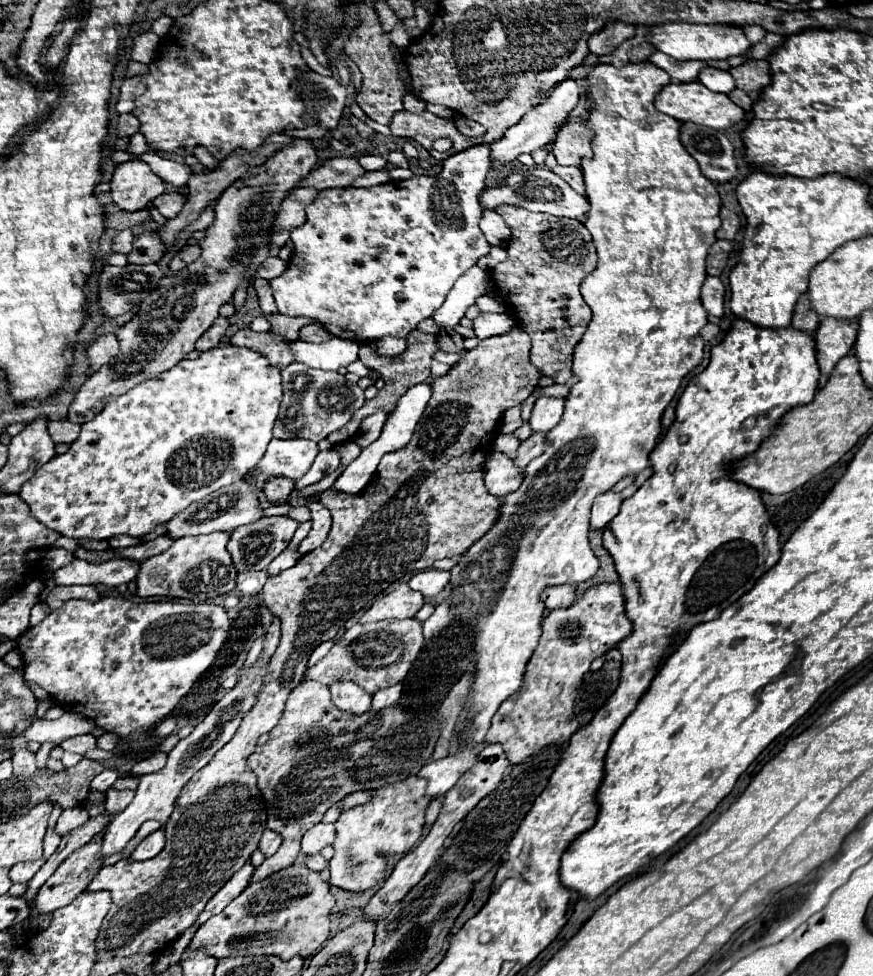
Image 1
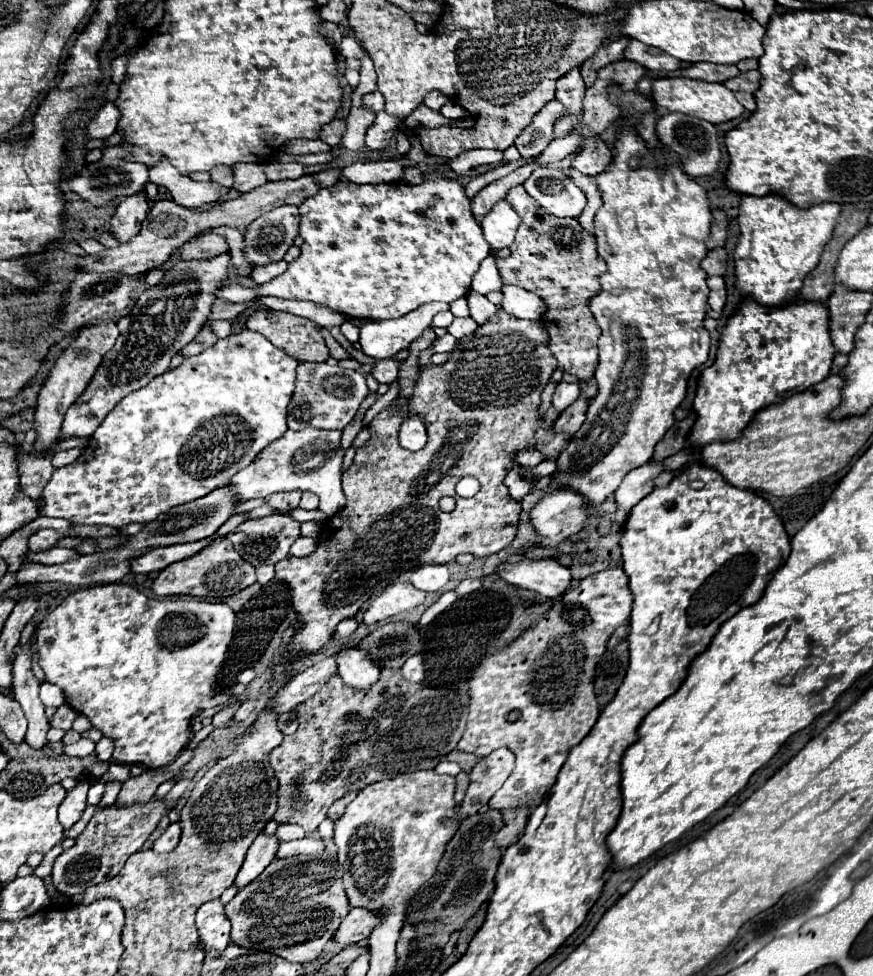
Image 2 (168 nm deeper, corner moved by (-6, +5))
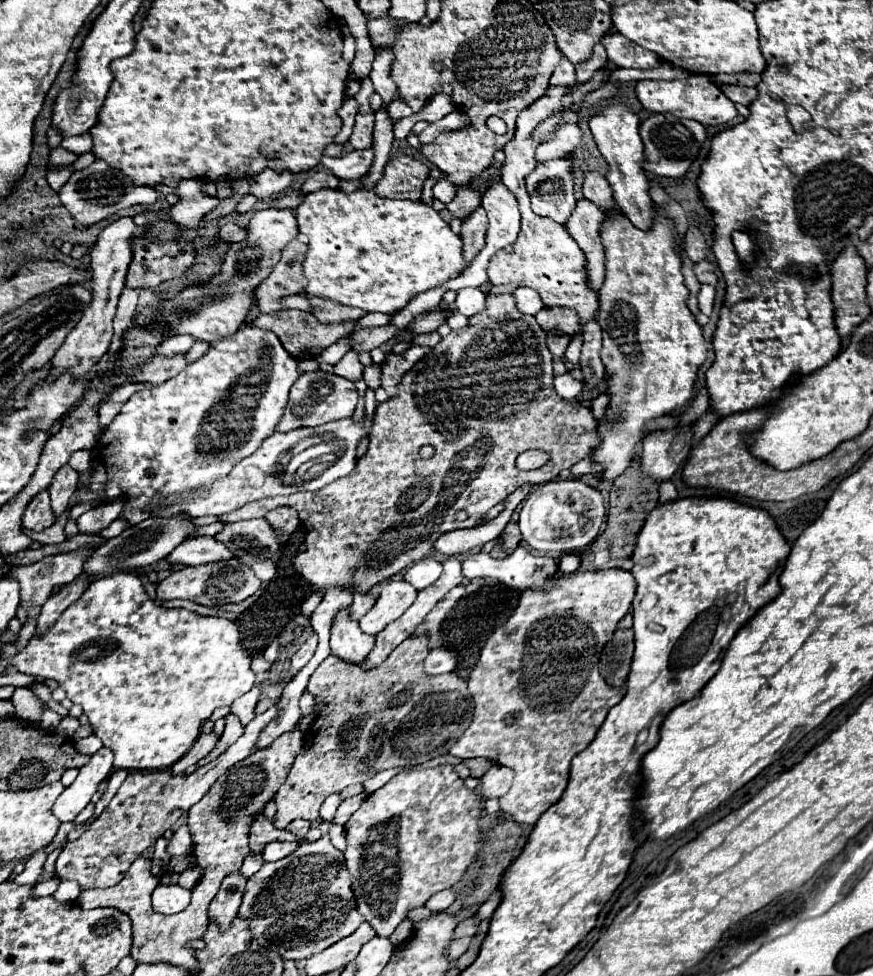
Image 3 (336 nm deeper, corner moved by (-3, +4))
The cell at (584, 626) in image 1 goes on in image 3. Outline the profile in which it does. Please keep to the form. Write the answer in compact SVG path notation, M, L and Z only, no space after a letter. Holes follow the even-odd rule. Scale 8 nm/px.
M603 569L603 571L585 571L585 573L577 573L577 575L571 575L571 577L553 577L545 589L537 589L537 591L523 591L521 593L521 601L519 601L519 607L515 609L515 613L507 619L507 623L503 623L499 629L493 631L493 635L487 639L483 651L481 651L481 657L479 657L479 663L475 665L475 669L471 671L471 677L469 677L469 693L473 695L473 701L475 701L475 713L473 713L473 721L471 725L465 729L465 733L459 737L459 741L451 747L451 755L455 757L485 757L485 759L491 759L493 763L497 765L505 765L509 769L515 771L515 779L513 779L513 785L509 789L507 795L501 797L501 811L505 813L511 813L513 819L517 819L517 823L523 823L523 825L535 825L537 819L551 807L555 805L565 787L567 787L567 781L569 781L569 767L571 767L571 759L581 753L597 735L601 723L605 721L609 709L613 705L617 705L623 697L625 697L625 687L611 687L607 685L607 681L601 677L601 673L597 671L597 663L599 663L599 655L605 647L605 643L611 639L611 635L615 633L617 629L617 623L627 615L629 607L631 607L631 601L635 597L635 589L637 589L637 583L635 583L635 577L625 571L625 569Z

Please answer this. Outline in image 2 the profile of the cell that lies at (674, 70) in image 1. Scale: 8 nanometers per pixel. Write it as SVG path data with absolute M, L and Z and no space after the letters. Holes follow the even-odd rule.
M632 40L628 44L628 50L624 52L624 56L632 58L634 62L640 62L644 68L648 70L666 70L666 72L674 72L682 68L682 62L672 58L670 54L664 54L662 50L652 50L650 46L644 46L640 40Z

